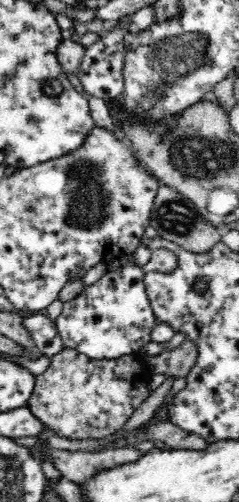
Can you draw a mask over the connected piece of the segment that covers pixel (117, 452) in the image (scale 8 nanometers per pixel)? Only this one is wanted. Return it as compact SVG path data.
M136 447L106 448L101 452L68 451L53 449L47 457L55 463L61 475L74 483L84 483L88 477L96 475L102 469L110 469L114 465L130 463L142 457L144 453Z

